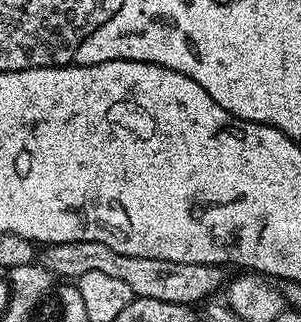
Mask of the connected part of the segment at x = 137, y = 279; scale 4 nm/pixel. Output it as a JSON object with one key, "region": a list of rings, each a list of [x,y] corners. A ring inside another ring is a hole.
{"region":[[[58,243],[57,245],[43,246],[38,257],[39,264],[44,265],[56,279],[75,279],[87,275],[89,271],[98,271],[114,278],[122,279],[127,283],[130,291],[136,297],[146,299],[162,299],[162,303],[178,303],[179,305],[193,306],[211,293],[225,288],[225,270],[218,265],[199,265],[198,263],[170,263],[166,259],[142,259],[122,255],[114,251],[114,247],[106,247],[106,243]]]}

